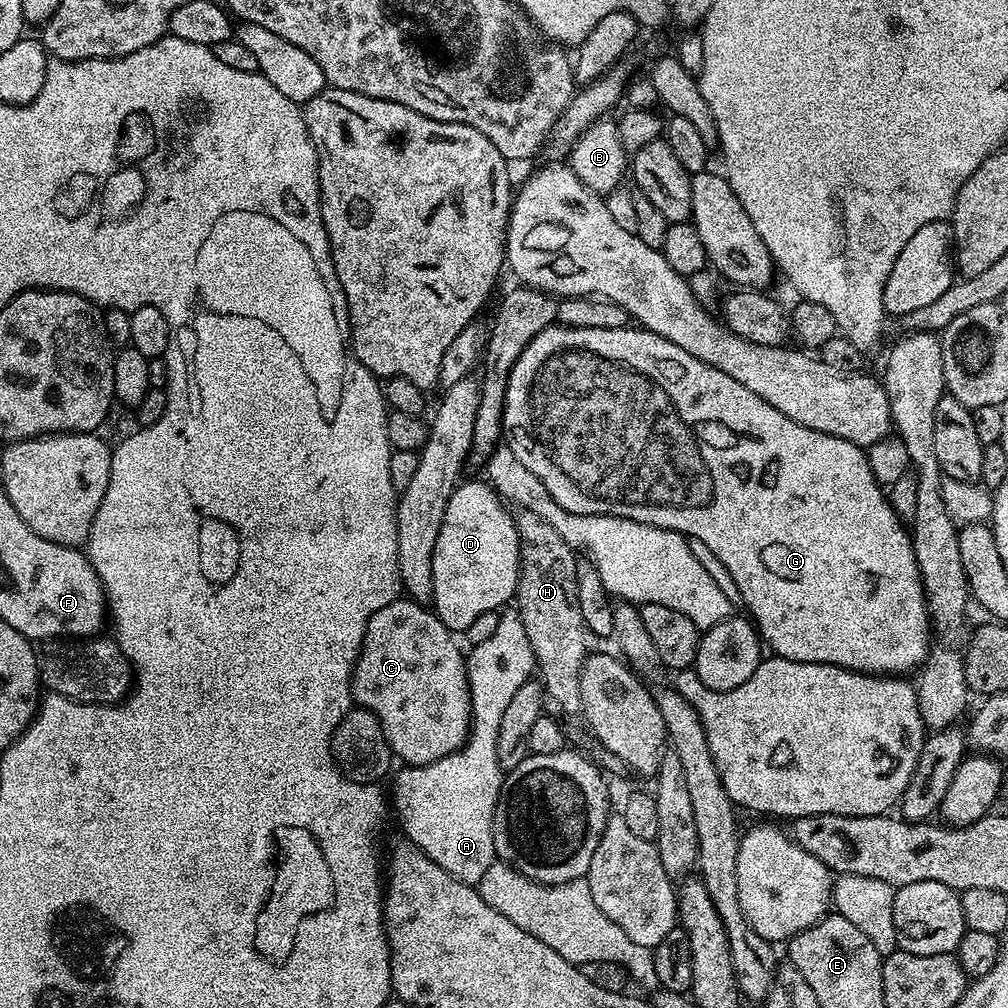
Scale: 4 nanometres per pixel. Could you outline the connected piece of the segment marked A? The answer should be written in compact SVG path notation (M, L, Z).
M519 611L500 612L498 626L484 642L471 646L466 656L468 689L472 695L472 724L466 742L454 754L429 764L401 767L392 784L390 804L400 815L400 828L413 844L446 874L463 884L479 885L482 874L497 859L494 810L498 806L505 769L498 762L498 726L514 694L537 671L534 650Z

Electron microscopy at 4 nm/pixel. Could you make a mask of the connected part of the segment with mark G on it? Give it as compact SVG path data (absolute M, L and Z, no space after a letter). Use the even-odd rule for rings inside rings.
M559 322L552 324L529 342L510 370L504 399L503 439L506 447L514 450L514 458L522 461L530 474L538 474L547 499L568 512L564 514L569 517L621 516L698 538L710 546L711 553L730 570L742 604L748 607L747 615L754 621L763 643L767 647L769 644L775 655L798 662L833 664L863 672L865 676L899 677L924 664L930 643L930 623L915 548L909 529L889 504L885 489L870 470L867 451L854 442L846 442L846 438L834 438L834 434L822 434L786 418L770 402L762 402L758 394L734 382L730 374L722 374L722 370L694 358L694 354L686 354L682 346L674 346L674 342L639 326L592 330L566 328Z

